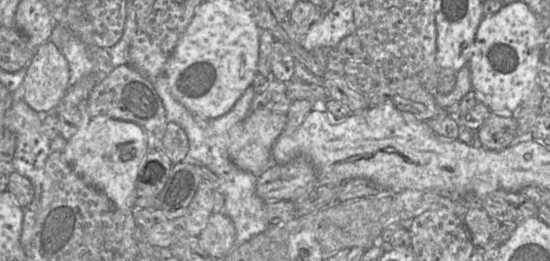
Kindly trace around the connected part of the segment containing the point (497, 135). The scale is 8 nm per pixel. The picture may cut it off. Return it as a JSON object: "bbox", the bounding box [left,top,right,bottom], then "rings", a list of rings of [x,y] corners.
{"bbox":[477,113,517,151],"rings":[[[491,113],[477,130],[481,146],[500,151],[510,146],[517,137],[517,119],[512,115],[502,117]]]}

